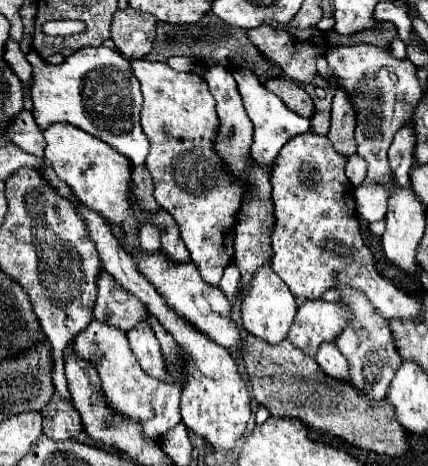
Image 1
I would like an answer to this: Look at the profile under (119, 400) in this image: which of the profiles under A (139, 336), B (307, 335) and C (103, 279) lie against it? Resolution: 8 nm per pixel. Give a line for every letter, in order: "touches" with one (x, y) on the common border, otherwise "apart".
A: touches (140, 364)
B: apart
C: touches (110, 325)

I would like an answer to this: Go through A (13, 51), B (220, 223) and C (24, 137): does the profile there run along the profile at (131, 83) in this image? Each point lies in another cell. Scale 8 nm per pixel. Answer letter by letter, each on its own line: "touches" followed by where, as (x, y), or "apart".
A: touches (31, 66)
B: touches (140, 111)
C: touches (36, 122)

